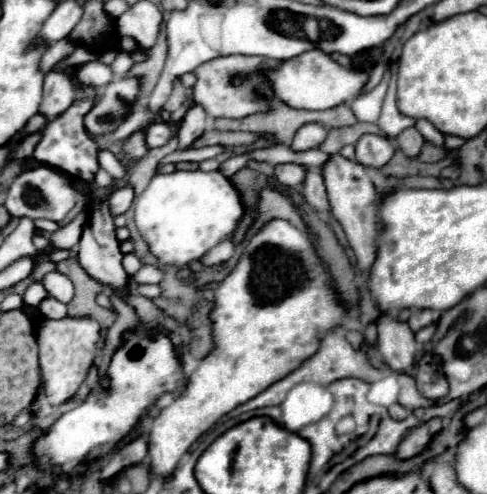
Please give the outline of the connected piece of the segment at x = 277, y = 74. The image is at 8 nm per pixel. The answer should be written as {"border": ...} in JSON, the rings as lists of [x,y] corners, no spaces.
{"border":[[[311,49],[301,53],[299,57],[291,57],[291,61],[279,63],[279,69],[271,69],[265,73],[267,81],[271,81],[271,89],[275,89],[275,99],[291,105],[293,109],[309,109],[309,111],[325,111],[343,103],[349,103],[357,95],[361,95],[363,87],[369,81],[367,71],[359,71],[353,67],[339,65],[331,53],[323,53],[321,49]]]}

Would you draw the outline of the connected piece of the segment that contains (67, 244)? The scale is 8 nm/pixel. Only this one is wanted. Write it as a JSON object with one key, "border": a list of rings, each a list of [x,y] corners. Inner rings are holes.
{"border":[[[83,211],[83,213],[79,213],[73,221],[69,221],[63,229],[55,231],[55,233],[49,237],[49,241],[51,241],[57,249],[73,249],[73,247],[77,245],[79,237],[81,237],[81,229],[83,229],[85,223],[87,223],[87,213]]]}

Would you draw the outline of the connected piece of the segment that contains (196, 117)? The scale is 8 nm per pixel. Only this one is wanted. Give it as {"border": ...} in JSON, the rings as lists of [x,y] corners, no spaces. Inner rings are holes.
{"border":[[[193,103],[183,121],[179,123],[177,129],[177,137],[179,137],[179,149],[187,149],[203,131],[207,131],[211,127],[211,121],[207,117],[207,113],[203,113],[203,107],[199,103]]]}

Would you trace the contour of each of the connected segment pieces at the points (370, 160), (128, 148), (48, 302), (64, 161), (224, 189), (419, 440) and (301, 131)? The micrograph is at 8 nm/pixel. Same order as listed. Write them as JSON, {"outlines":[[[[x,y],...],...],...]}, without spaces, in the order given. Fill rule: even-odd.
{"outlines":[[[[361,135],[355,143],[355,157],[365,167],[383,167],[395,153],[393,143],[381,135]]],[[[143,127],[139,129],[139,131],[135,131],[129,139],[127,139],[127,143],[125,143],[125,153],[129,155],[129,159],[133,161],[133,159],[141,159],[145,153],[147,153],[147,147],[145,147],[145,141],[143,141]]],[[[45,297],[37,309],[45,319],[63,319],[67,315],[67,305],[63,305],[53,297]]],[[[81,89],[79,97],[73,101],[73,105],[61,115],[57,117],[55,121],[47,123],[43,127],[43,139],[39,141],[39,145],[35,147],[35,153],[33,157],[53,169],[59,169],[71,177],[77,177],[77,179],[85,179],[87,185],[93,183],[93,177],[95,173],[99,171],[99,163],[97,163],[97,155],[99,155],[99,149],[95,145],[95,141],[87,135],[85,131],[85,125],[83,125],[83,117],[91,111],[91,103],[97,95],[97,89]]],[[[175,171],[157,173],[135,205],[135,225],[149,243],[151,253],[165,265],[179,267],[179,275],[189,271],[189,261],[199,261],[203,253],[233,235],[243,217],[239,193],[219,171]]],[[[433,417],[431,421],[419,425],[419,427],[413,427],[407,433],[407,437],[403,437],[403,441],[399,443],[399,449],[397,449],[395,455],[399,459],[409,459],[409,457],[417,455],[441,427],[443,427],[443,419],[441,417]]],[[[307,123],[303,127],[297,129],[291,149],[293,151],[305,151],[305,149],[313,149],[319,147],[327,137],[327,127],[323,125],[315,125],[315,123]]]]}

